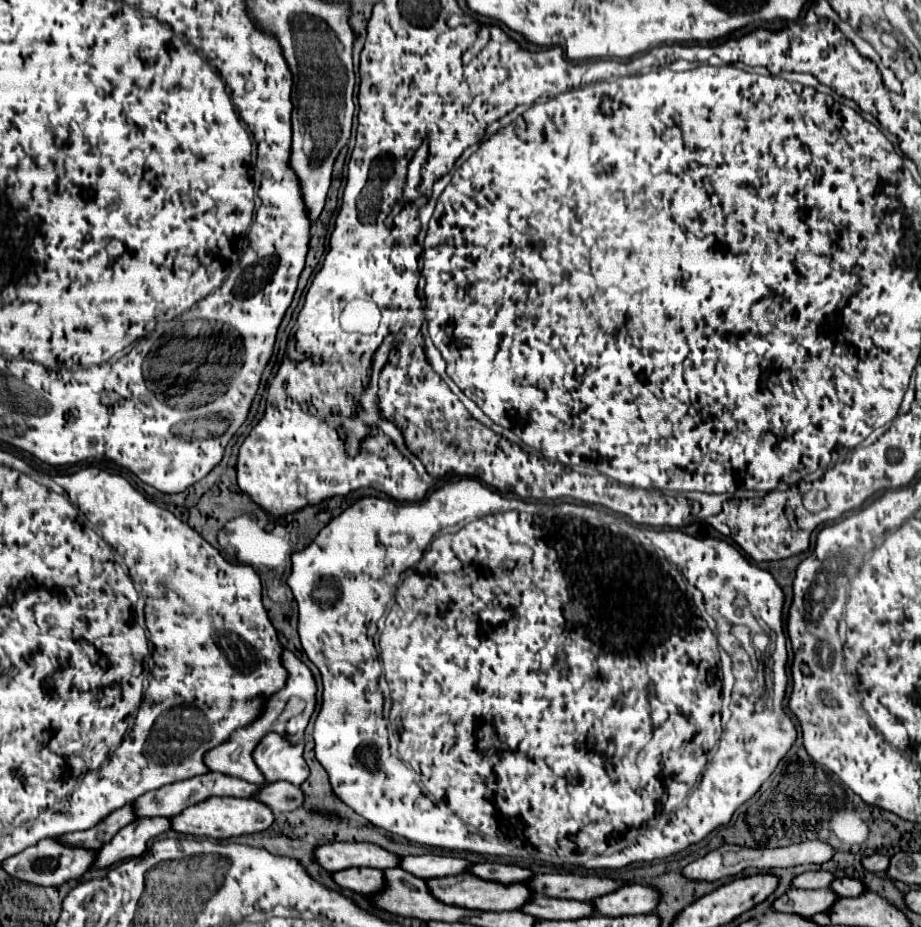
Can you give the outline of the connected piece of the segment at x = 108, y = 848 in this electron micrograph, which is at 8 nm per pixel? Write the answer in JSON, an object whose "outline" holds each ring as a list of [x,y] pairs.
{"outline":[[[135,819],[97,851],[91,869],[107,869],[117,861],[139,857],[145,851],[145,843],[149,839],[169,829],[171,829],[169,819]]]}

